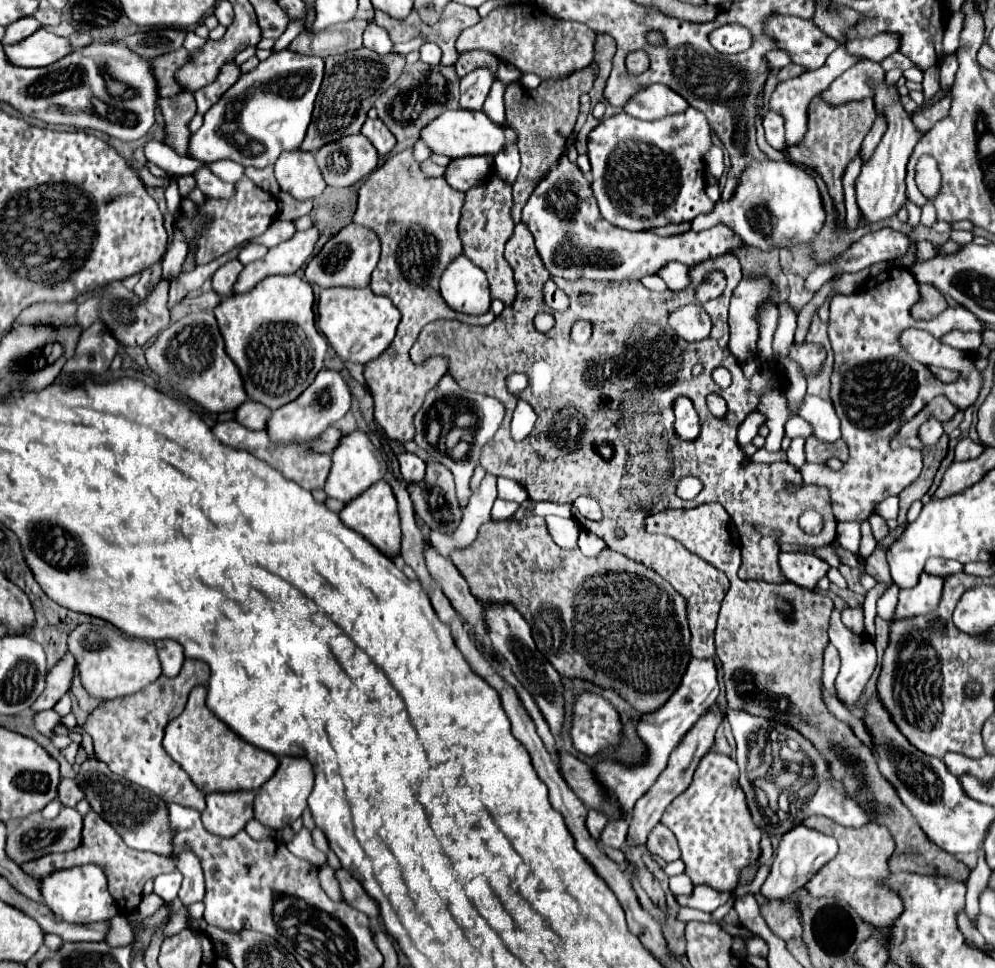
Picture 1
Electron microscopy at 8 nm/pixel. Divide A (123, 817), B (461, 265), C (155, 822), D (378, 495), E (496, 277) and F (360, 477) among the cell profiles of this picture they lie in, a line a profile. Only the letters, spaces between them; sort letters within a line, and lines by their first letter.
A C
B
D
E
F

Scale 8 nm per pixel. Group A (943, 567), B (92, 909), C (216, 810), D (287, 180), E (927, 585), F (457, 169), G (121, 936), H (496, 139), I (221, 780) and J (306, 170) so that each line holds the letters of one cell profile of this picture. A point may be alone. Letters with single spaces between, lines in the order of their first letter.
A
B
C
D J
E
F
G
H
I

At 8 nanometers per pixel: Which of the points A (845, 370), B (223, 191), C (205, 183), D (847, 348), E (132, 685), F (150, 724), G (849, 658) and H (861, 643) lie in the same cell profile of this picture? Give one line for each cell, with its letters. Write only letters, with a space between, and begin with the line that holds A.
A D
B C
E
F
G H

